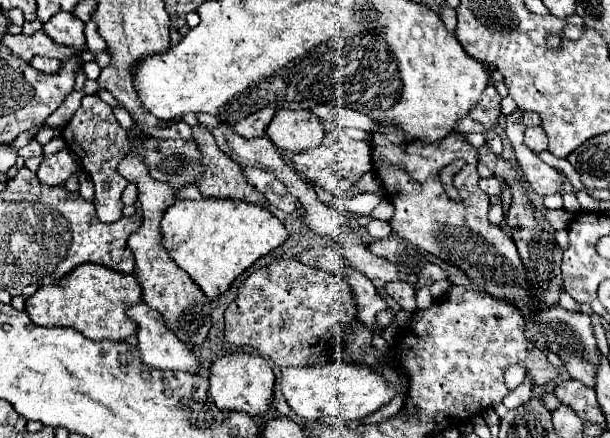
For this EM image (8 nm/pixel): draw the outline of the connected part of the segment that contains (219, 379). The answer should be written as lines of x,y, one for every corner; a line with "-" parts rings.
220,352
210,366
210,398
222,410
240,410
250,416
262,414
272,404
272,386
274,386
274,372
266,358
248,352

